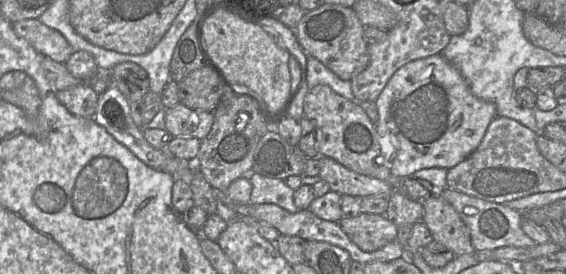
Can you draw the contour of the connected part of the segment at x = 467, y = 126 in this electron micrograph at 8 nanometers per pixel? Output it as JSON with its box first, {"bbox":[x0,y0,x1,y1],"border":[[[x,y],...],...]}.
{"bbox":[375,54,497,178],"border":[[[441,54],[411,61],[389,79],[375,101],[378,136],[397,138],[399,150],[391,173],[407,178],[420,169],[450,169],[480,145],[490,122],[497,117],[493,102],[474,96],[461,73]]]}

